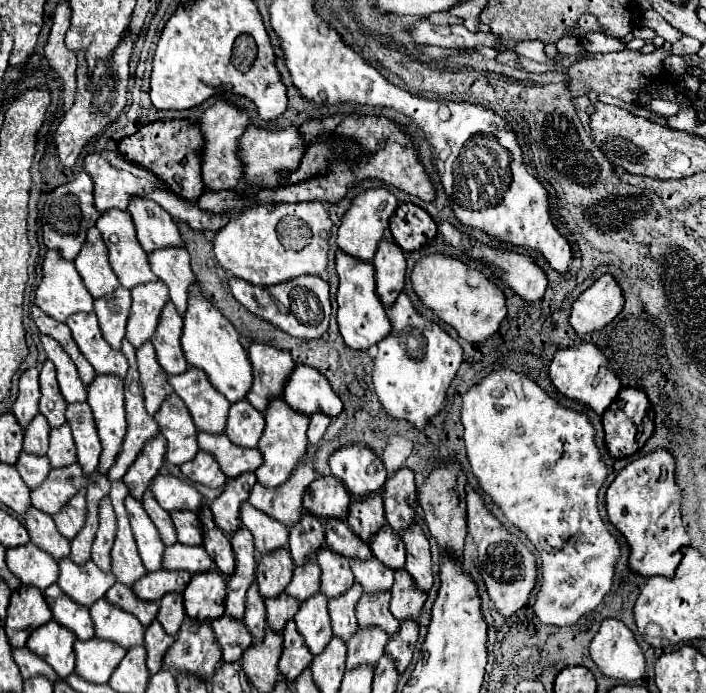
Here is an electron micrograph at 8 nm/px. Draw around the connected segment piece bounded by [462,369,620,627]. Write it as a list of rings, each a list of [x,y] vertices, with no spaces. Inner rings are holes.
[[[498,369],[488,373],[462,395],[462,425],[470,469],[480,481],[480,487],[540,553],[544,581],[534,603],[536,617],[546,625],[574,625],[610,591],[614,567],[620,559],[620,545],[596,509],[598,489],[602,487],[608,471],[596,447],[596,431],[592,423],[580,411],[558,405],[556,399],[552,399],[524,373]]]

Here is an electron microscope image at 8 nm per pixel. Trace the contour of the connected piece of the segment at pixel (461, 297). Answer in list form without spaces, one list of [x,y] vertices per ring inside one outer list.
[[[434,253],[420,257],[412,269],[410,279],[422,303],[432,309],[444,323],[452,325],[458,335],[470,343],[488,339],[498,331],[502,319],[506,317],[504,293],[482,271],[450,255]]]

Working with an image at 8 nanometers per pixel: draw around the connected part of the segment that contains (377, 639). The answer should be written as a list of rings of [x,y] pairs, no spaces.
[[[356,629],[354,637],[350,637],[348,645],[348,659],[346,659],[346,667],[354,669],[362,663],[368,665],[376,665],[378,659],[384,655],[384,647],[386,647],[386,633],[382,633],[382,629]]]

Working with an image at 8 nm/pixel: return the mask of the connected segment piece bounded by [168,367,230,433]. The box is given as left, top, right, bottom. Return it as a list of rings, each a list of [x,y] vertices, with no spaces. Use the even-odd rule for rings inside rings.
[[[188,367],[180,375],[168,377],[176,395],[186,403],[196,429],[206,433],[224,433],[230,401],[218,393],[198,367]]]

